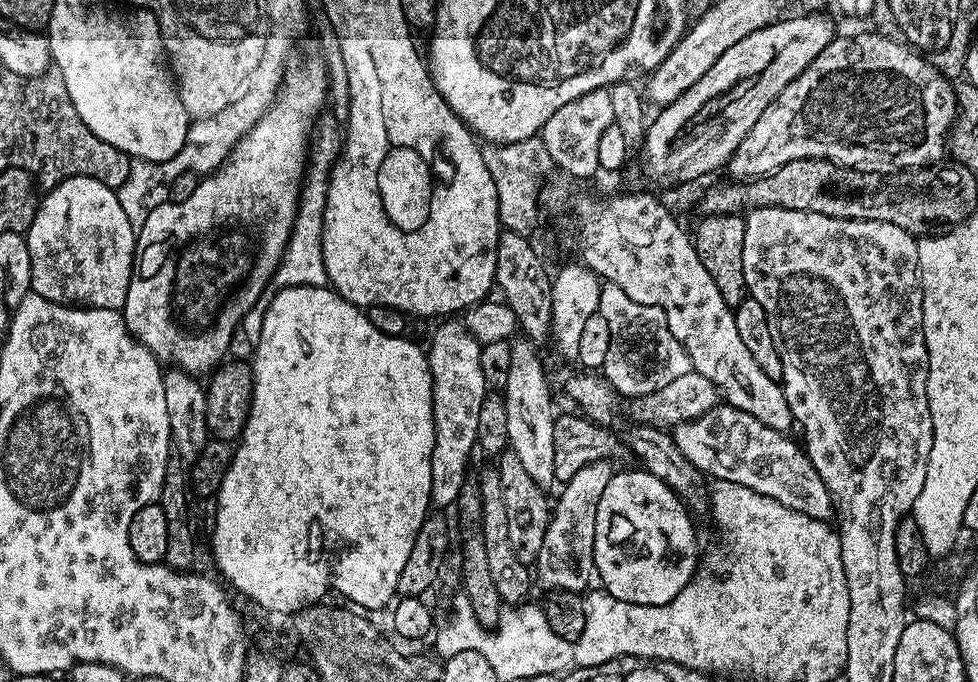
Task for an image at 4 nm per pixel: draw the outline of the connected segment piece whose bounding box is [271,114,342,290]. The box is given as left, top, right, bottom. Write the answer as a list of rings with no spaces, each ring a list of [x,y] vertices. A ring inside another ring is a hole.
[[[329,114],[321,115],[310,140],[310,151],[306,165],[306,175],[300,189],[300,202],[296,206],[296,221],[288,239],[288,245],[276,273],[272,276],[271,287],[279,290],[306,286],[307,288],[322,288],[328,284],[326,262],[322,254],[322,230],[326,214],[326,198],[328,197],[328,178],[332,167],[340,158],[342,147],[342,128],[336,125],[336,120]]]

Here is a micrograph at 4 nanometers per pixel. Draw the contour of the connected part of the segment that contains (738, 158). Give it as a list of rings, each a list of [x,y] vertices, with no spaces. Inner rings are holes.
[[[871,31],[857,36],[837,35],[826,50],[766,106],[726,164],[733,179],[753,180],[780,169],[786,162],[810,159],[875,171],[927,167],[943,159],[946,137],[956,119],[955,87],[949,77],[943,76],[909,45]]]

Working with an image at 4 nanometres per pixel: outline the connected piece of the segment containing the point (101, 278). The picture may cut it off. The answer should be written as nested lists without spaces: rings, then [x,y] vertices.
[[[72,176],[62,179],[40,202],[34,222],[26,233],[30,250],[32,292],[51,303],[90,308],[123,309],[126,290],[132,281],[132,261],[136,258],[137,229],[130,226],[117,189],[94,178]]]

